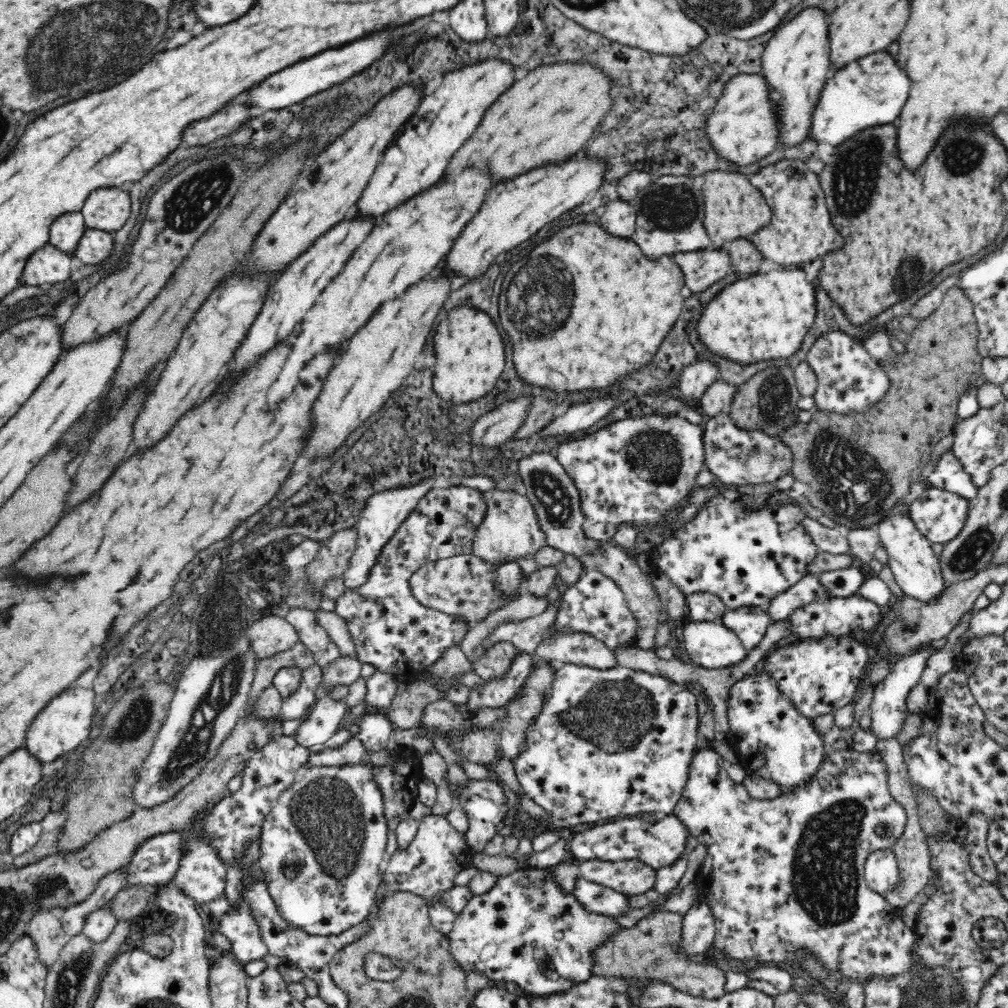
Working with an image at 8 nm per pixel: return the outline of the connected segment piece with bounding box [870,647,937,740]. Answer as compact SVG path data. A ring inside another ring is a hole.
M930 647L929 649L922 650L922 652L916 652L912 656L906 656L896 660L886 678L875 686L873 690L874 698L872 698L870 704L871 730L878 738L882 740L884 738L894 738L900 732L902 722L908 716L908 710L906 709L906 702L904 700L906 700L911 688L914 688L914 686L920 683L927 659L936 652L936 648Z

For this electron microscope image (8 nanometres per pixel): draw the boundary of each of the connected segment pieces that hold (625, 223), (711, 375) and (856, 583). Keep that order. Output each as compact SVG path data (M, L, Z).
M618 200L604 204L600 225L614 236L630 236L636 228L636 210L629 202Z
M698 358L680 370L678 387L685 400L693 406L704 394L706 388L719 379L720 369L717 364L705 358Z
M855 566L823 572L820 578L832 597L842 598L860 594L860 587L866 580L862 571Z

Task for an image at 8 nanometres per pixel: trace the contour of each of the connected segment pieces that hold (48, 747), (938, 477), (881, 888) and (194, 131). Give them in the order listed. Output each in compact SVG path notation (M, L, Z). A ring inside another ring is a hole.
M68 688L60 696L56 696L52 702L48 702L48 706L38 714L36 722L32 722L28 730L24 746L42 763L63 757L65 753L74 750L88 738L97 710L98 708L94 708L92 688Z
M950 451L940 457L936 469L928 476L927 481L928 485L954 493L968 502L977 495L971 476L964 471Z
M891 849L871 852L865 862L865 879L873 892L886 898L901 881L896 855Z
M232 100L228 106L222 106L214 114L186 126L179 146L186 144L188 148L199 147L198 144L206 145L235 132L235 128L248 120L248 112L254 112L244 102L246 100Z

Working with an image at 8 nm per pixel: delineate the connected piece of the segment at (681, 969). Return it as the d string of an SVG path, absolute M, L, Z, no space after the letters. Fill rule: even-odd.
M653 912L641 918L629 929L612 932L602 944L592 950L593 974L602 976L641 976L659 982L667 982L674 988L705 999L720 998L726 994L726 975L722 969L708 963L705 958L686 957L676 953L682 932L684 916L672 912Z

